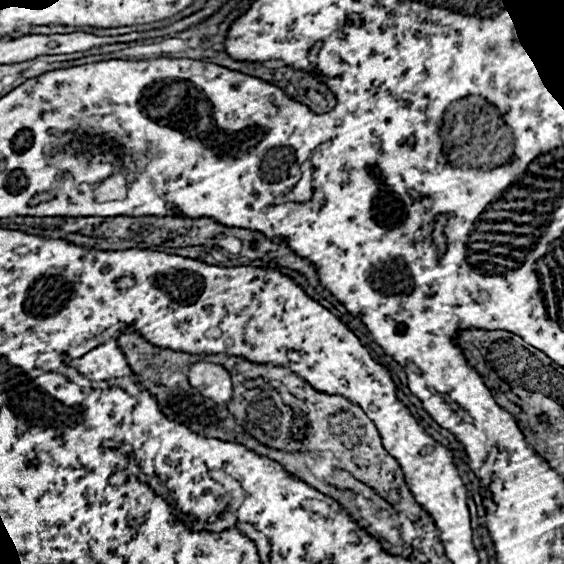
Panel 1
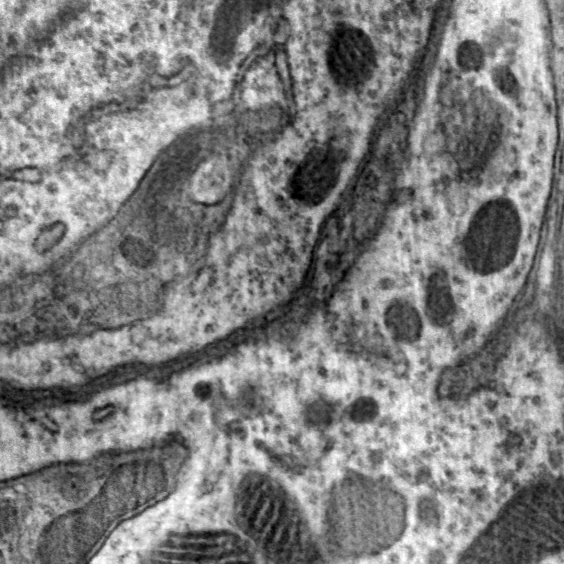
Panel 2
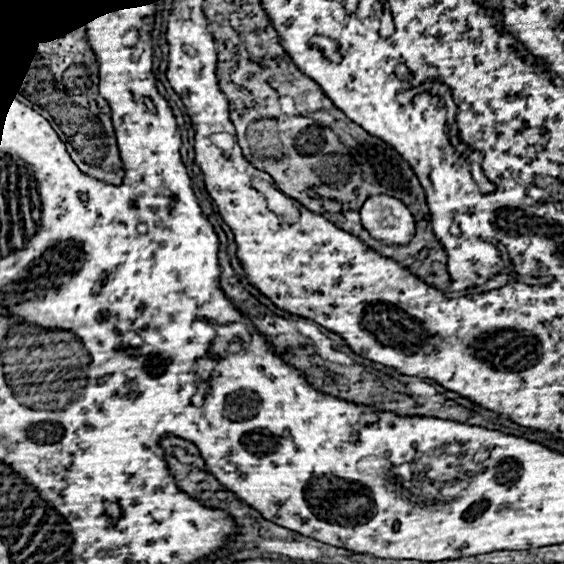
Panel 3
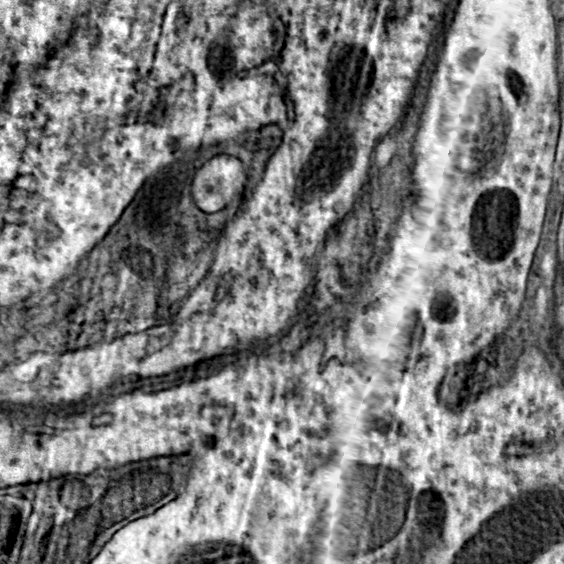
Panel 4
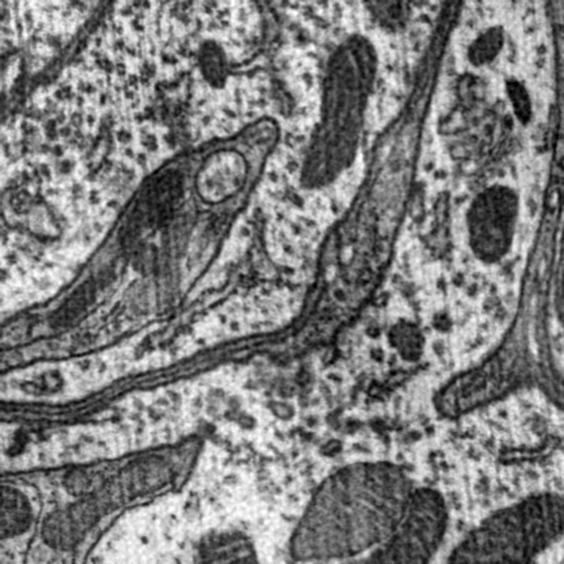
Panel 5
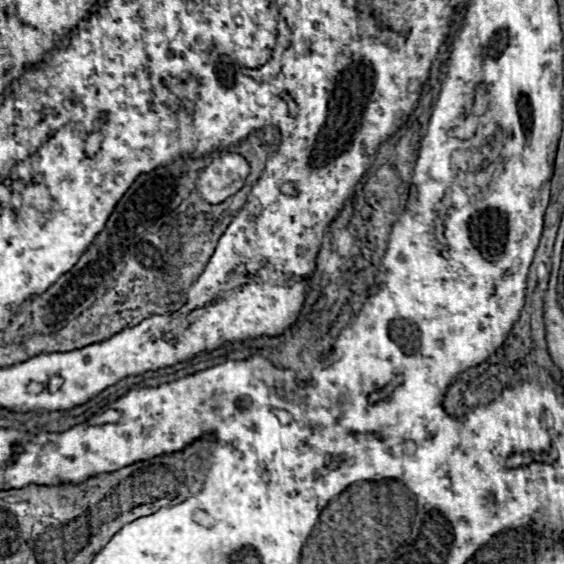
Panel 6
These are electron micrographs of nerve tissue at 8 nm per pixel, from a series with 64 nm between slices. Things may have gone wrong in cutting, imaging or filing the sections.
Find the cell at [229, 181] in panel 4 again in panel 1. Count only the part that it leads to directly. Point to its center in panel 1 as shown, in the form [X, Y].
[213, 380]

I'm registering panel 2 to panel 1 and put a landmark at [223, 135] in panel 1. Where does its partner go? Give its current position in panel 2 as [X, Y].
[449, 273]

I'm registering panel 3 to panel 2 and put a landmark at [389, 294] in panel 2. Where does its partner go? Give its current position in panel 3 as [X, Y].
[271, 393]

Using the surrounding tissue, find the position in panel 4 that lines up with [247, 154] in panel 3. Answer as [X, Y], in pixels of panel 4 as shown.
[154, 321]

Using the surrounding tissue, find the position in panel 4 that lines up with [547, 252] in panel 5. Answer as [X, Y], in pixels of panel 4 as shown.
[551, 251]

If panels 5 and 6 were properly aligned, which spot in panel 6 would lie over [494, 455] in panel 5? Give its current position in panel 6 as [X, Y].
[502, 458]

